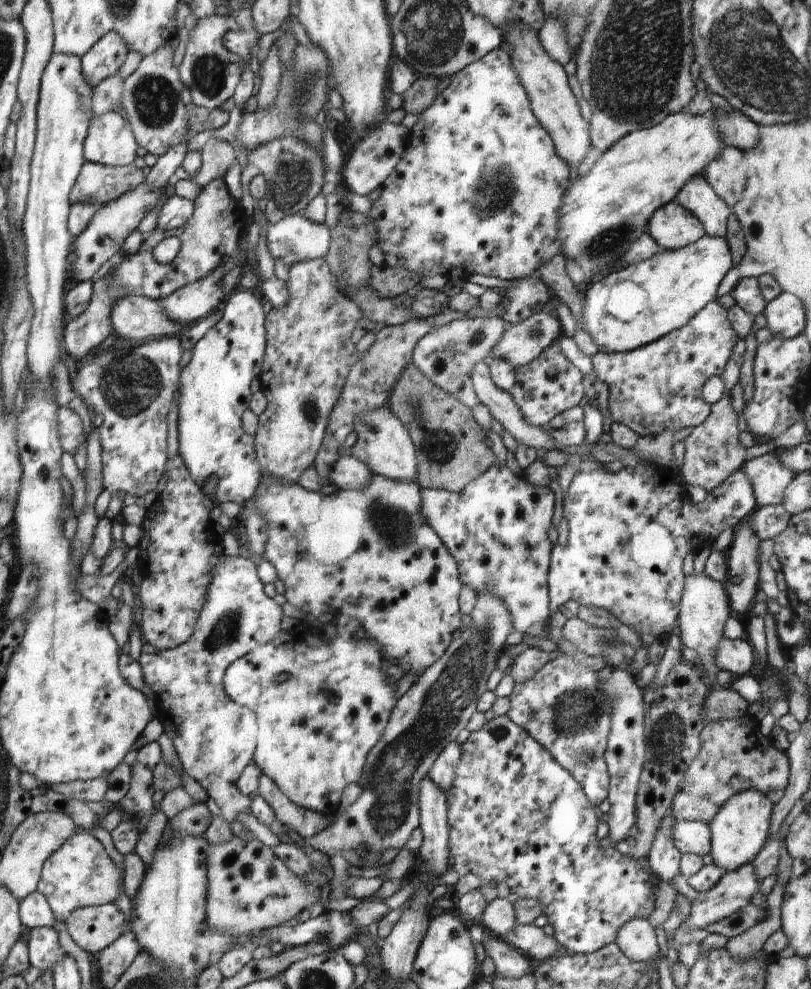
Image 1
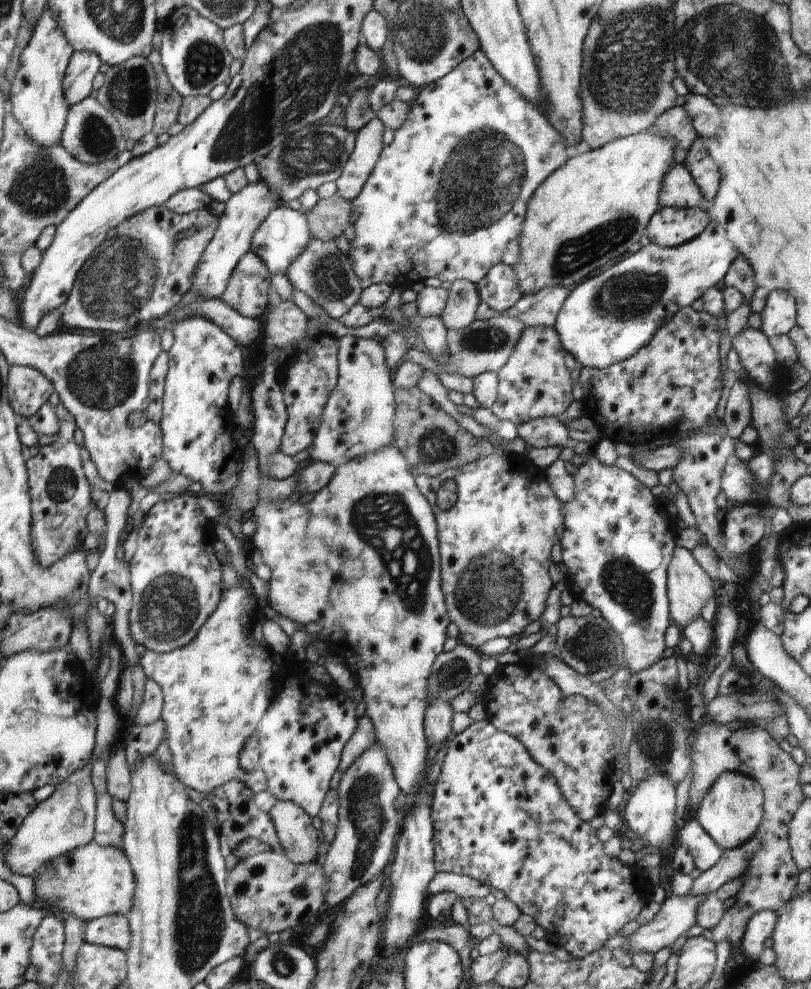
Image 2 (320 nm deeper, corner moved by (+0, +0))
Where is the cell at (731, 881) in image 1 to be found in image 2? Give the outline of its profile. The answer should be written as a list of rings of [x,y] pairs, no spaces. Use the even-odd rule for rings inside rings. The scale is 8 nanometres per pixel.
[[[706,895],[668,897],[655,918],[628,937],[628,946],[624,951],[630,956],[634,952],[655,955],[664,947],[682,942],[686,932],[697,924],[696,912]]]

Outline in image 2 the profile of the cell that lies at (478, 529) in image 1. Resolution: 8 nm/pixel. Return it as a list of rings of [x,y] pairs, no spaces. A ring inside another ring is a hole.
[[[496,451],[461,468],[446,470],[434,478],[427,475],[416,476],[415,482],[424,498],[431,505],[432,513],[437,523],[441,555],[442,592],[444,592],[444,600],[446,600],[446,606],[448,606],[450,623],[454,622],[456,628],[460,631],[458,641],[461,641],[465,646],[477,650],[488,640],[493,640],[494,638],[505,637],[514,640],[521,637],[526,627],[538,620],[545,612],[548,596],[554,587],[549,576],[550,564],[553,563],[551,552],[553,546],[561,540],[561,532],[564,525],[563,505],[556,499],[548,484],[548,480],[545,479],[544,466],[533,457],[515,457],[513,455],[504,457],[499,451]],[[449,479],[454,480],[456,485],[458,485],[458,500],[456,500],[456,505],[453,508],[444,512],[436,504],[437,492],[442,484]]]

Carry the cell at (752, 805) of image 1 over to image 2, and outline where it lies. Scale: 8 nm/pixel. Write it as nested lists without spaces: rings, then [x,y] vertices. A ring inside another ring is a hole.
[[[728,772],[718,776],[693,816],[720,850],[731,850],[755,836],[764,816],[764,802],[763,790],[751,777]]]

